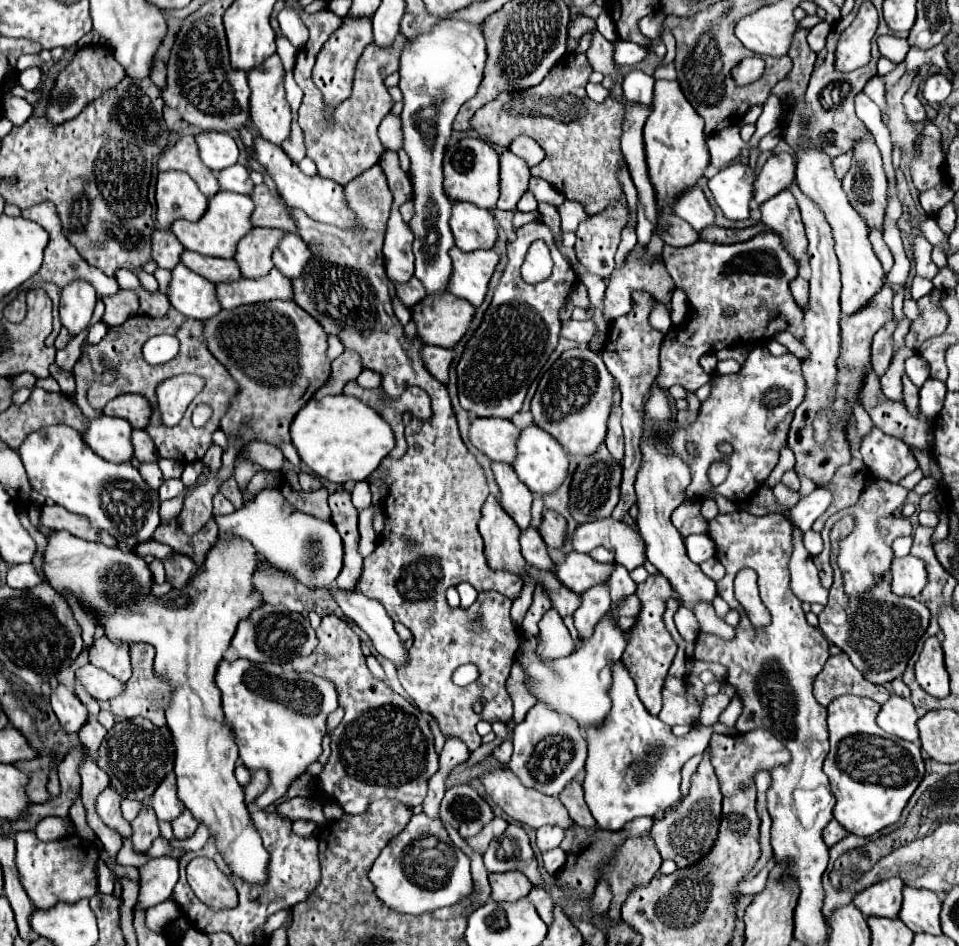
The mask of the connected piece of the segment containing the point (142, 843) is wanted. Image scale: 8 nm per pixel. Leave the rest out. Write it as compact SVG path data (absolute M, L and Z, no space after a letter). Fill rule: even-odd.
M151 807L143 809L143 811L135 817L135 821L131 823L131 827L133 827L133 835L131 835L129 839L131 839L131 843L133 843L135 853L139 853L139 855L147 853L147 849L151 849L153 839L159 837L157 817L155 817L153 809L151 809Z

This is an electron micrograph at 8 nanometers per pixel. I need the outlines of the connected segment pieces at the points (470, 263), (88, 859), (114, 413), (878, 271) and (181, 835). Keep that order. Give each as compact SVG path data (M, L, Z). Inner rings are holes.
M457 247L451 251L453 273L449 277L447 291L455 297L467 299L473 307L479 307L487 293L487 283L499 263L499 255L491 251L471 251L465 253Z
M19 831L15 835L17 853L15 863L19 869L21 883L37 909L51 909L59 901L77 903L97 895L97 847L91 841L83 841L79 835L67 835L63 839L43 843L37 839L35 831Z
M119 395L105 405L103 413L111 417L127 419L133 429L143 429L149 421L151 409L147 399L141 395Z
M807 137L801 139L799 147L795 149L795 163L797 163L797 185L799 189L803 189L805 195L809 195L825 213L827 223L833 229L833 239L835 239L835 253L839 257L839 267L841 267L841 281L843 281L843 289L841 289L841 311L857 311L861 309L879 289L881 289L881 279L883 279L883 267L879 263L879 259L873 253L873 247L867 239L869 229L863 221L863 217L859 217L859 213L855 213L853 205L847 201L847 195L843 193L841 181L835 175L833 169L833 159L823 153L819 147L811 145L811 141Z
M183 811L173 823L173 833L175 833L175 839L187 839L195 833L199 821L195 821L195 817L191 817L191 811Z

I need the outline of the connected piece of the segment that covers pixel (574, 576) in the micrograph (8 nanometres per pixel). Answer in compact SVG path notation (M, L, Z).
M571 551L565 557L565 561L557 563L553 569L555 577L567 589L571 589L573 593L579 593L579 595L583 591L587 591L589 587L607 581L611 571L613 571L613 565L599 563L593 557L589 557L585 553L575 553L575 551Z

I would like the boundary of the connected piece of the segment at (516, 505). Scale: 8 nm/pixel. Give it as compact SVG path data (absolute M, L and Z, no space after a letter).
M493 461L491 469L501 489L501 497L499 497L501 507L513 517L519 529L527 529L531 521L531 501L533 501L531 491L517 479L511 465Z

